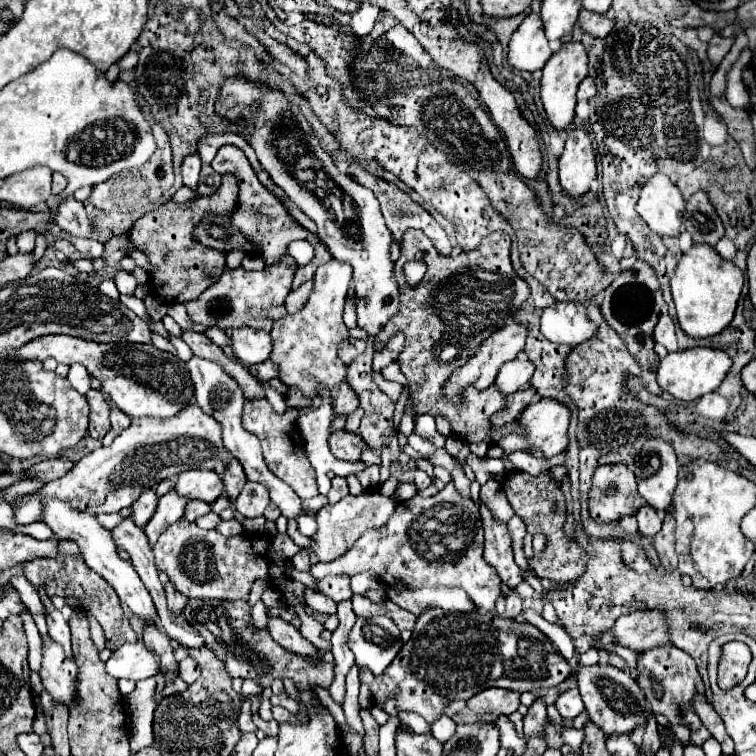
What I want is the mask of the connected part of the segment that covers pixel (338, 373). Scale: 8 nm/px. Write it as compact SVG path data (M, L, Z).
M331 259L327 265L319 267L315 277L315 287L309 295L305 307L293 315L285 315L271 329L273 349L269 361L273 361L279 369L279 379L289 385L301 389L301 393L309 399L319 395L319 389L335 389L345 381L347 367L339 361L337 349L349 339L349 329L343 323L343 307L347 299L347 291L351 285L351 267L337 259Z

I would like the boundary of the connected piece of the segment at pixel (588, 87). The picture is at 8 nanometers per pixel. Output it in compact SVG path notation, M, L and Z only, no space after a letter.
M587 77L581 85L579 85L579 91L577 91L577 99L579 101L589 101L595 97L595 83L591 77Z

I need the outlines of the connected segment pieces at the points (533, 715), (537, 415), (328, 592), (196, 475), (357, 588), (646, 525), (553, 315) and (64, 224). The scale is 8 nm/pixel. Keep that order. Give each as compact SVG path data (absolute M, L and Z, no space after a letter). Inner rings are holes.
M539 699L529 707L529 713L525 715L523 723L525 723L523 733L525 733L527 741L531 737L541 737L541 739L545 737L545 727L547 727L549 719L547 719L547 713L545 713L545 705Z
M539 399L535 403L531 403L521 417L517 419L517 423L521 425L521 433L507 433L501 441L497 441L497 445L505 451L505 453L513 453L513 451L529 451L529 449L537 449L543 453L543 457L555 457L559 453L565 451L567 447L567 427L569 427L569 409L553 399Z
M323 577L317 581L317 591L333 601L351 599L353 593L349 589L349 577Z
M191 469L191 471L179 473L173 485L173 491L181 493L181 497L187 497L187 499L213 503L223 493L223 481L215 471Z
M359 573L351 577L351 589L355 595L365 595L369 589L379 589L381 581L373 573Z
M643 507L637 511L637 521L639 521L639 533L643 537L655 537L661 531L661 519L653 507Z
M557 301L541 313L541 333L559 345L579 345L595 335L595 323L587 319L581 303Z
M67 197L61 203L61 209L55 217L55 223L59 225L59 229L67 231L73 237L89 239L93 235L93 221L87 217L83 203L75 201L73 197Z

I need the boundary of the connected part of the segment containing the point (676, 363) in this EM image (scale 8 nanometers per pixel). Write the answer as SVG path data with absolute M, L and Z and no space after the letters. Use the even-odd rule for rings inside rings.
M695 347L695 349L685 349L685 351L675 351L675 353L667 353L667 357L659 363L657 369L657 383L661 385L663 391L671 393L677 399L683 401L695 401L705 393L715 391L721 381L725 379L729 367L731 367L731 359L725 351L719 349L707 349L707 347Z

